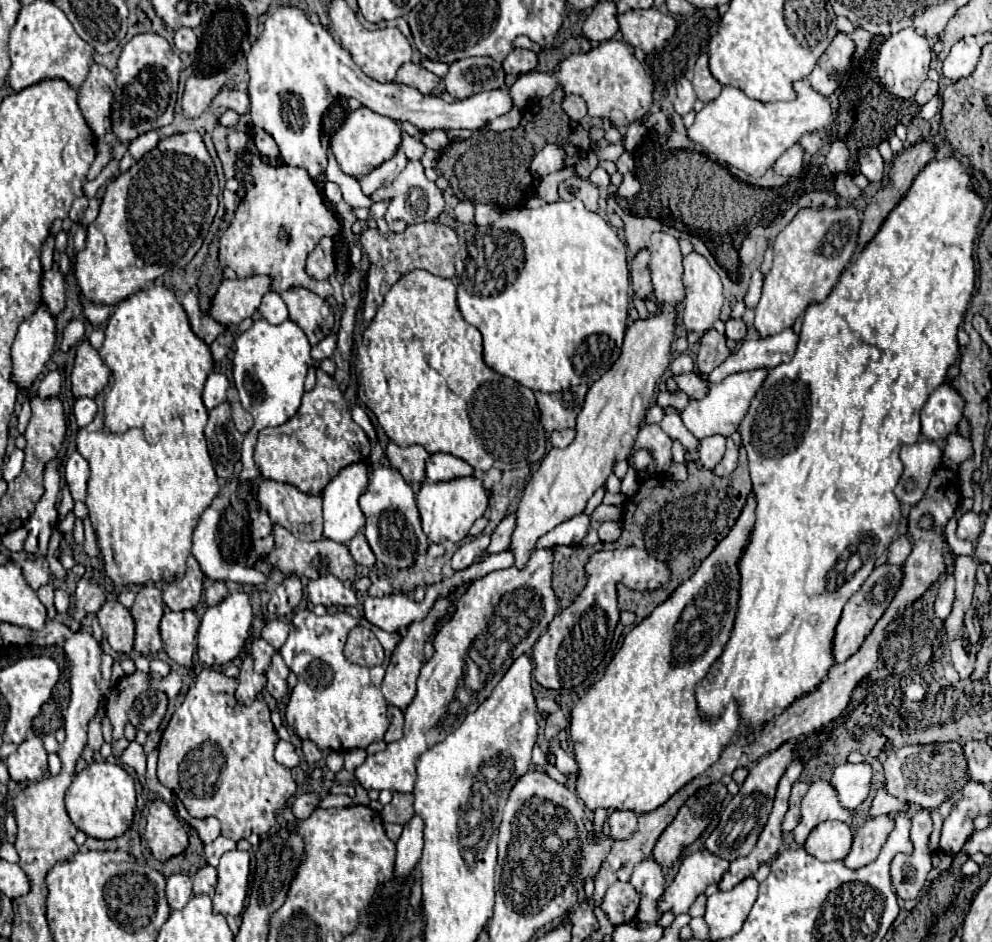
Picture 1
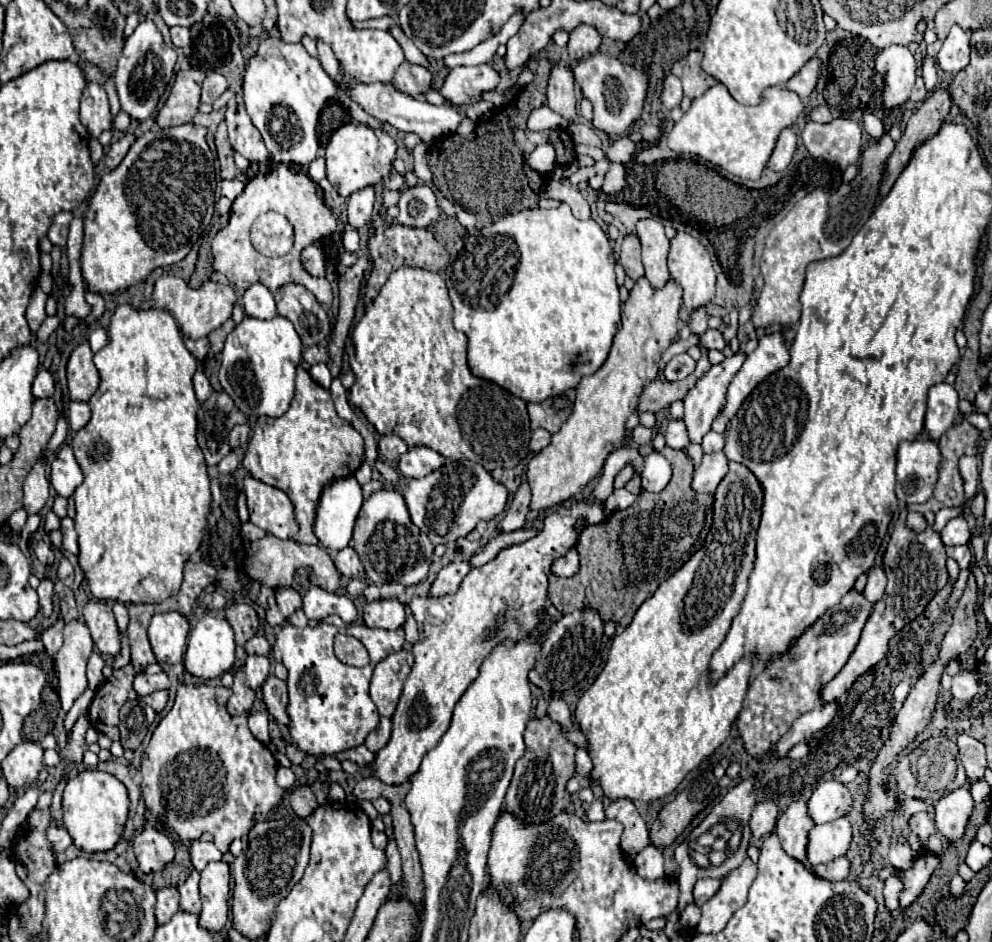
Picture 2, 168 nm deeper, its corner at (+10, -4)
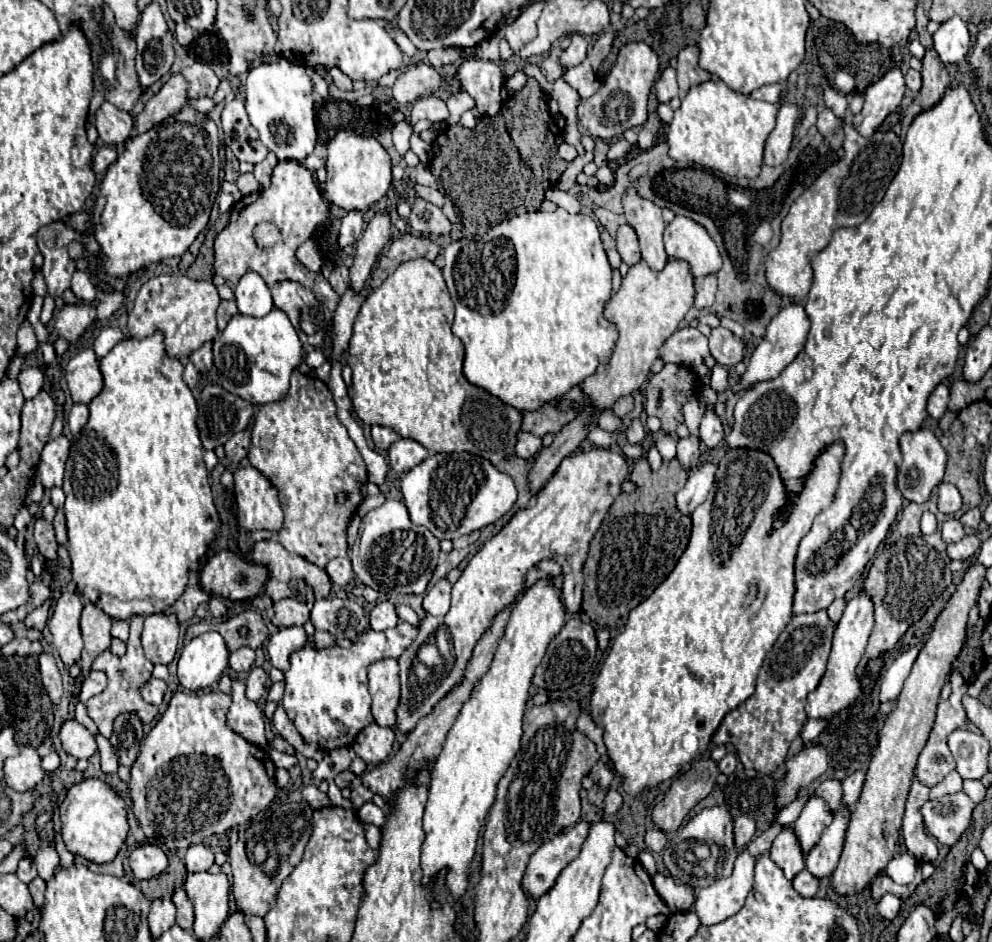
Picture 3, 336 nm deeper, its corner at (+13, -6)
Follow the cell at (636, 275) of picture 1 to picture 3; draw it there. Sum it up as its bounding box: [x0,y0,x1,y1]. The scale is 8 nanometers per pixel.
[616,225,640,265]

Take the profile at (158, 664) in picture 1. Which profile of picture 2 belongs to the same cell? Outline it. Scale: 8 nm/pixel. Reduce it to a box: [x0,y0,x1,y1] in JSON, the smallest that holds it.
[135,673,169,697]

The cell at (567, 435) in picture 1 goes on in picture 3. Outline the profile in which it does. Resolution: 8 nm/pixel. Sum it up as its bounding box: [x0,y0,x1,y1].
[516,431,542,461]

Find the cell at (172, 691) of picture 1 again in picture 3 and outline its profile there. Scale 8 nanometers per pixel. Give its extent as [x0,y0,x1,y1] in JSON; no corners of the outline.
[86,615,158,739]

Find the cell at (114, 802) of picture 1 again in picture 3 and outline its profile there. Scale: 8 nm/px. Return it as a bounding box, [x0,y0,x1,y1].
[60,779,129,863]

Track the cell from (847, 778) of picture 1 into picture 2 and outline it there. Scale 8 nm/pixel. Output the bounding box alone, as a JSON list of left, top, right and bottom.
[807,781,851,825]

